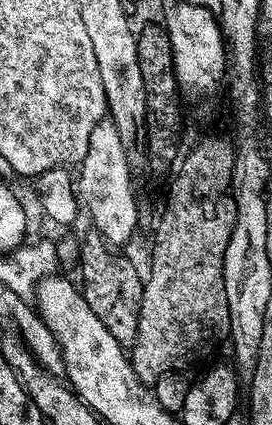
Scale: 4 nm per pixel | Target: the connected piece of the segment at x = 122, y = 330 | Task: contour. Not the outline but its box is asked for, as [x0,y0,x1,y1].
[81,233,143,345]

